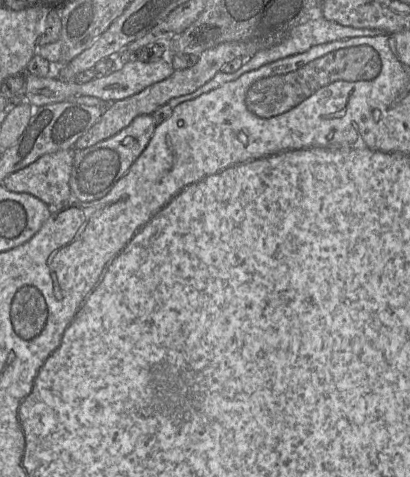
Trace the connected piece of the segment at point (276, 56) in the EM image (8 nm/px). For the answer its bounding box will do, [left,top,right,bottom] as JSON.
[167,17,383,109]

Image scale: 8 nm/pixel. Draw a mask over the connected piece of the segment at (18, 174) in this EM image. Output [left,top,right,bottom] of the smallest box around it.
[3,149,75,208]

